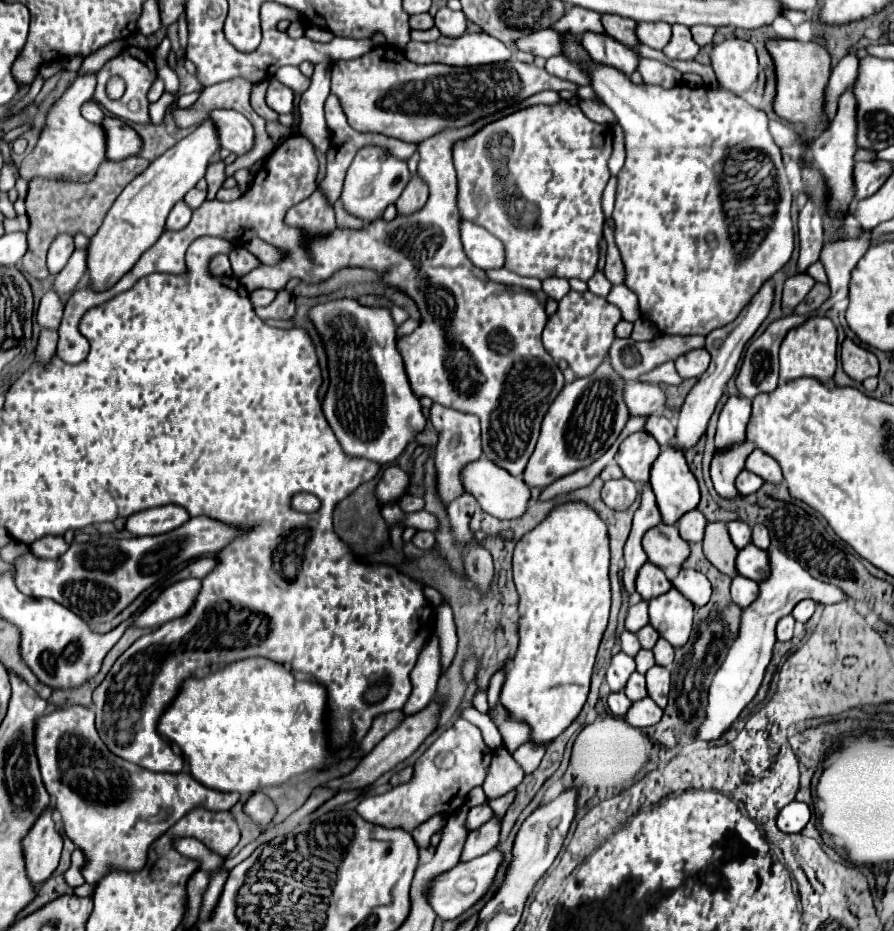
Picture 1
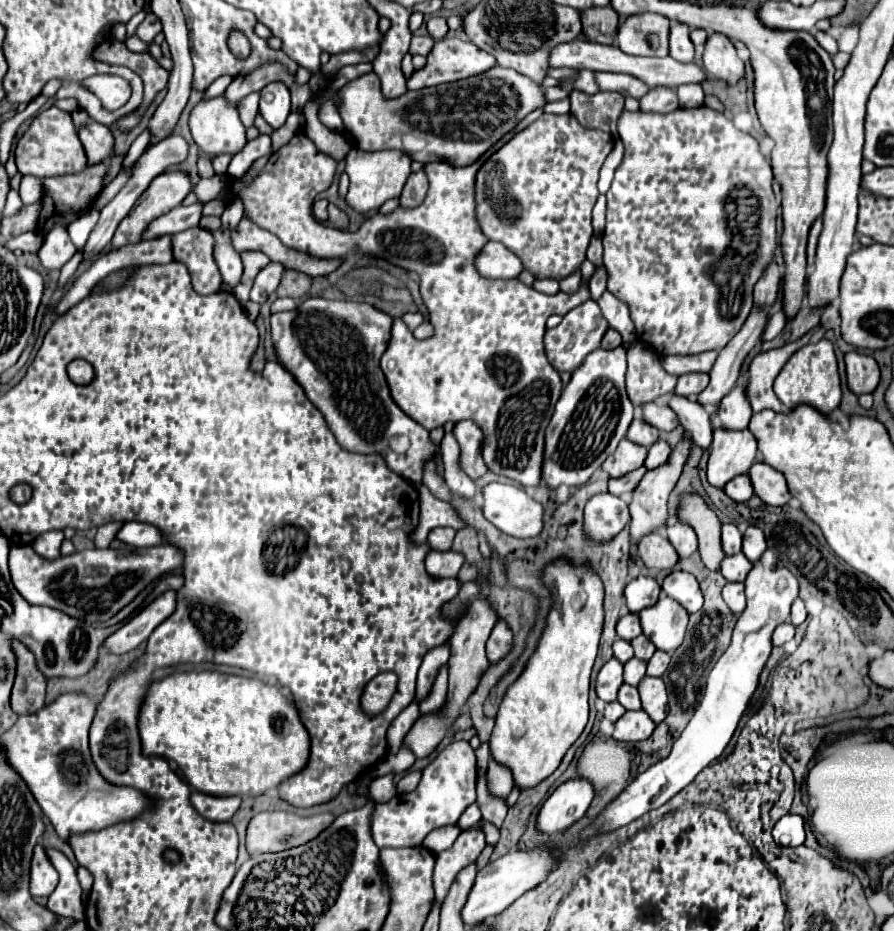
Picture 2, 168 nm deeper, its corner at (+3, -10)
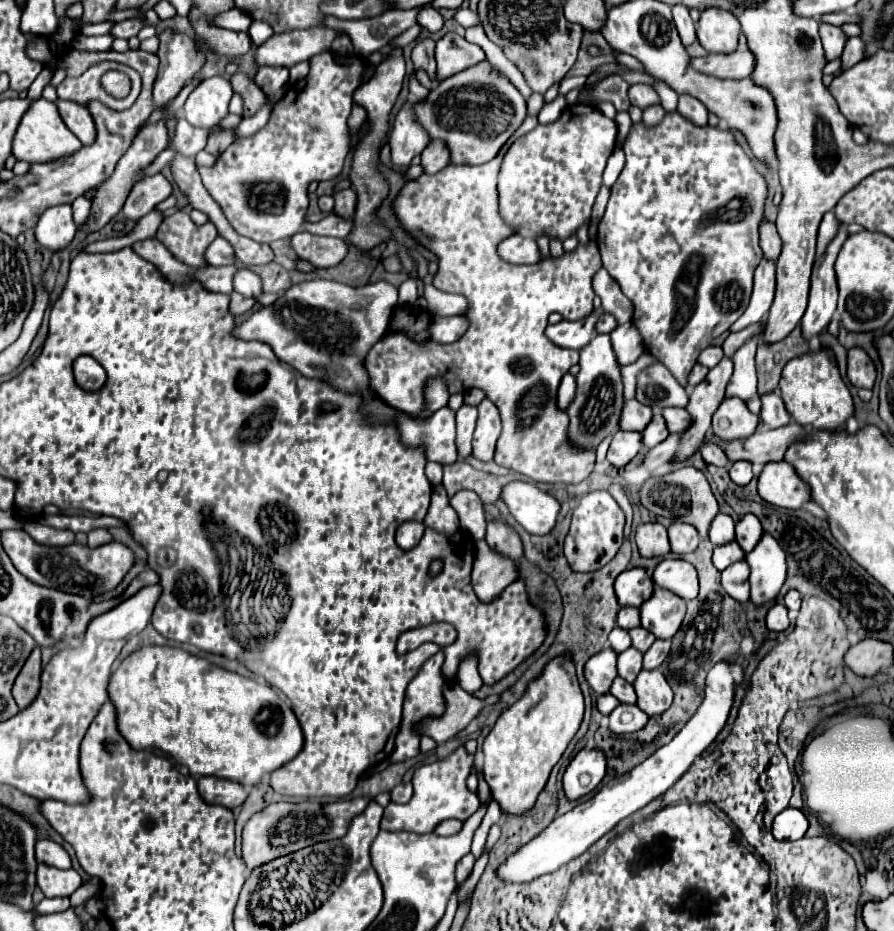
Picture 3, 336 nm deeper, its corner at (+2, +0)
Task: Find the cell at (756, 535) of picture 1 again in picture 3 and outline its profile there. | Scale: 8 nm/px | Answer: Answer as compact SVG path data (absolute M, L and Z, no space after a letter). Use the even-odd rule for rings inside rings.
M746 514L736 524L736 542L740 544L740 548L744 552L752 552L752 548L758 544L762 534L764 534L762 524L760 524L760 520L754 514Z

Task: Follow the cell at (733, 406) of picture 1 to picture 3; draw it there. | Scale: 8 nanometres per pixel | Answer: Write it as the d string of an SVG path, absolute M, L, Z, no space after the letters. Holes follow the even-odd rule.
M750 340L750 344L744 344L734 356L734 374L730 378L730 384L726 388L726 396L740 398L748 402L758 392L758 378L756 378L756 342Z

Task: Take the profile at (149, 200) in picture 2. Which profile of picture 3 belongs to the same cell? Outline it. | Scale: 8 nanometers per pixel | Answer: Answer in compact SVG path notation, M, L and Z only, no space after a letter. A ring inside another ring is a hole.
M162 174L142 178L130 190L122 214L126 220L140 220L148 212L152 212L162 200L166 200L170 194L172 194L172 184Z

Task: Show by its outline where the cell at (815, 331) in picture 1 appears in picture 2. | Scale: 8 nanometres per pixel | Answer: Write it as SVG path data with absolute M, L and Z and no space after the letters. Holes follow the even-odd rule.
M821 340L817 344L801 346L783 366L781 374L775 380L775 394L785 404L787 410L793 410L801 404L813 406L823 414L831 414L841 402L841 384L837 372L837 358L833 352L833 344L829 340Z

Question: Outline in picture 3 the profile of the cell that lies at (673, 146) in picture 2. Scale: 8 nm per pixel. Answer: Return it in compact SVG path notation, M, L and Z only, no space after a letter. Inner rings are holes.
M678 110L668 112L662 122L656 126L646 126L644 122L636 122L630 128L630 134L622 146L626 154L626 166L620 172L618 180L610 188L610 200L606 206L606 214L598 224L598 248L602 254L602 264L608 270L608 274L618 282L622 292L632 300L634 304L634 324L642 334L642 340L646 344L646 350L654 354L672 374L678 378L682 386L686 386L686 376L690 368L696 364L698 354L712 344L714 338L718 338L722 332L734 324L744 310L748 308L750 294L752 294L752 276L756 266L762 260L762 250L758 246L760 236L760 224L764 220L764 204L768 196L768 184L766 178L756 170L752 158L742 150L742 146L736 142L734 132L730 128L718 128L718 126L696 126L692 120L686 120Z

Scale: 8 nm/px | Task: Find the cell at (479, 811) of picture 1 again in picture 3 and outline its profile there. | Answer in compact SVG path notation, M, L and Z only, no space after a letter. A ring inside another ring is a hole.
M466 854L462 860L458 860L458 864L456 864L456 882L464 882L468 878L474 862L476 860L474 860L472 854Z

